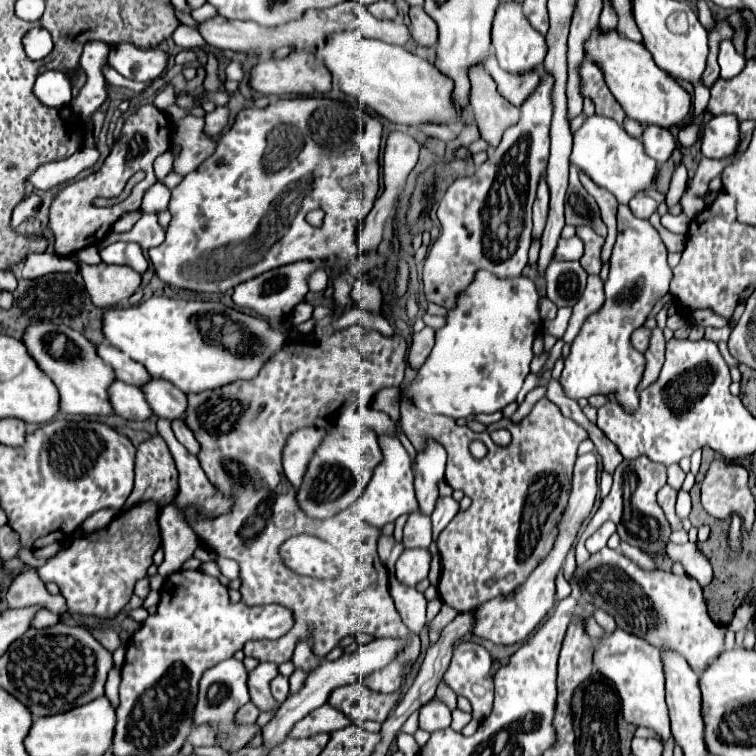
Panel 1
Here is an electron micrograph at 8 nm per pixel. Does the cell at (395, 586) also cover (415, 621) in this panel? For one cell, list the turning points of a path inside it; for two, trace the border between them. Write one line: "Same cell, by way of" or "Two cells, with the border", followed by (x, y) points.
Same cell, by way of (410, 603)

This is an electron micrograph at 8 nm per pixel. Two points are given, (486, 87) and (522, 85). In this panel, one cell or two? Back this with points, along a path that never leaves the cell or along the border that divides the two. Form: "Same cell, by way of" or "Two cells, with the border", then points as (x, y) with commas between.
Two cells, with the border (483, 65), (487, 69), (488, 74), (494, 79), (494, 82), (496, 82), (498, 92), (510, 104), (520, 109)

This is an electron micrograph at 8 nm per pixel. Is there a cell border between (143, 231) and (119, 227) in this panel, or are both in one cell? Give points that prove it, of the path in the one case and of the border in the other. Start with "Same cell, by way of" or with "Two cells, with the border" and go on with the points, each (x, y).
Two cells, with the border (110, 232), (116, 234), (129, 232), (136, 225), (136, 222), (138, 222), (138, 220), (140, 220), (140, 218), (143, 216), (143, 213)

